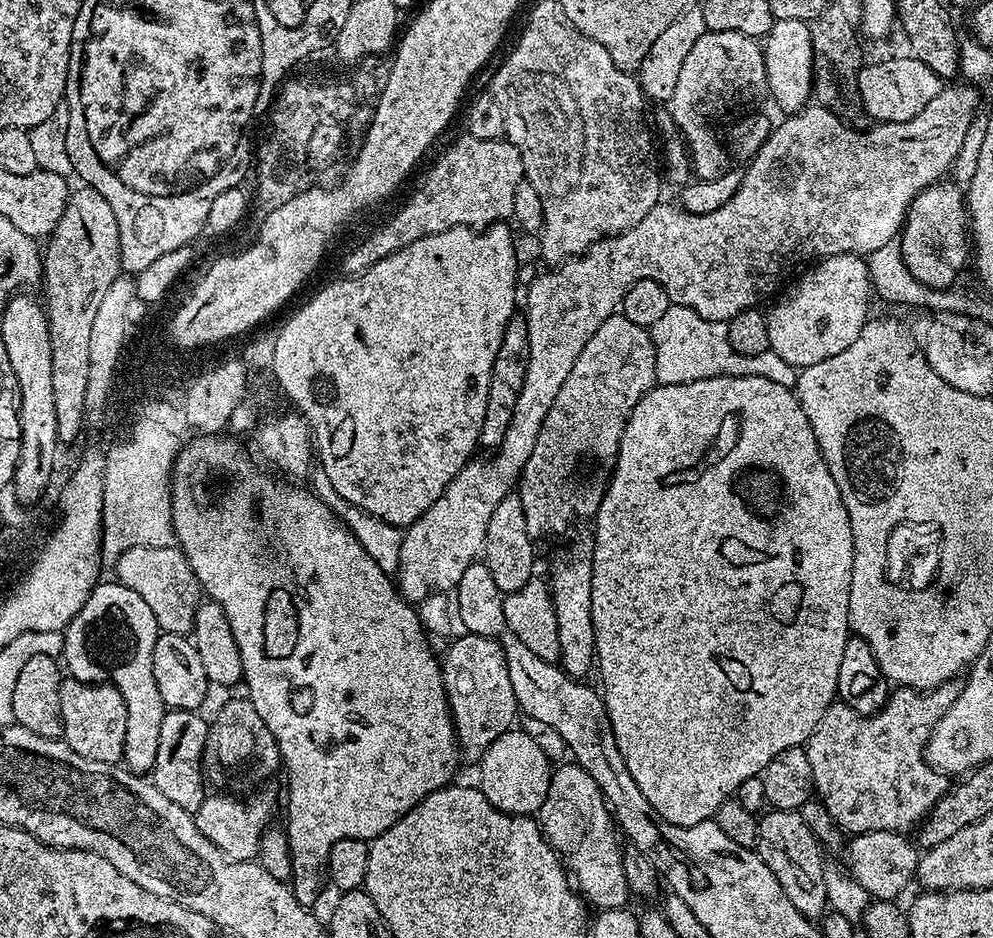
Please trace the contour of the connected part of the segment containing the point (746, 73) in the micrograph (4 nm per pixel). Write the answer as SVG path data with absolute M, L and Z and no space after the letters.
M705 30L702 38L694 42L690 54L686 54L686 62L682 62L682 71L678 74L674 94L670 97L670 115L675 131L681 132L679 135L687 145L691 171L697 181L718 178L730 164L730 156L721 137L719 140L712 129L712 119L739 96L763 93L767 83L764 50L757 37L730 30Z

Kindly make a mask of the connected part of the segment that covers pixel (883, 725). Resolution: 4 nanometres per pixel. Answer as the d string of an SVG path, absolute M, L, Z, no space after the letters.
M955 679L947 680L937 688L897 687L888 701L872 716L863 716L850 706L833 702L820 715L818 726L806 741L806 751L810 758L810 770L814 774L814 792L821 804L832 816L832 823L848 834L861 832L908 831L923 824L932 807L940 800L941 777L930 767L926 759L928 739L940 719L956 701L961 685Z

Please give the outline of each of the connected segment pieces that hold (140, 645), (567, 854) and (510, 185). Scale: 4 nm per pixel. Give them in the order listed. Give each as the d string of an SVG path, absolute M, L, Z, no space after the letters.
M97 583L92 593L86 598L82 610L78 610L76 617L68 623L67 628L63 629L62 660L69 677L85 682L107 681L119 690L126 702L126 714L128 715L123 767L128 767L132 772L140 772L136 774L148 774L151 773L154 762L158 758L158 738L164 733L162 722L166 711L162 702L162 694L158 694L158 682L154 682L154 642L158 642L161 630L154 618L154 613L150 611L150 606L142 602L139 594L134 594L134 590L130 590L130 586L125 584L111 583Z
M564 762L552 772L546 800L538 811L538 823L544 831L544 839L560 855L569 877L585 901L597 904L595 907L600 910L623 908L629 903L630 891L623 872L624 857L618 829L598 782L594 782L579 764Z
M467 134L461 136L437 158L436 165L425 174L420 189L397 214L397 220L345 254L342 260L343 275L360 275L374 262L430 234L454 228L483 230L511 217L514 191L524 177L521 154L504 138L488 140Z

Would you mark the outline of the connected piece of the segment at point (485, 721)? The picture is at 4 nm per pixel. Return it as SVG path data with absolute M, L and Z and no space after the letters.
M471 634L458 636L448 644L453 643L444 660L442 656L444 692L448 695L448 711L452 714L452 731L456 734L457 745L463 755L465 752L468 756L480 758L495 739L513 727L518 709L499 640Z

